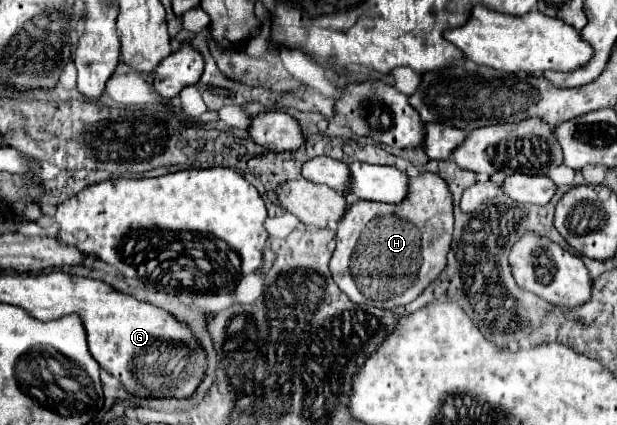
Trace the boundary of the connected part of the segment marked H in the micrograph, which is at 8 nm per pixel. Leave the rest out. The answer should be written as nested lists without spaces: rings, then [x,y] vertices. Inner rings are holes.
[[[438,174],[410,178],[410,190],[398,204],[358,200],[338,222],[336,250],[330,260],[332,278],[356,304],[406,306],[446,268],[452,226],[452,194]]]

